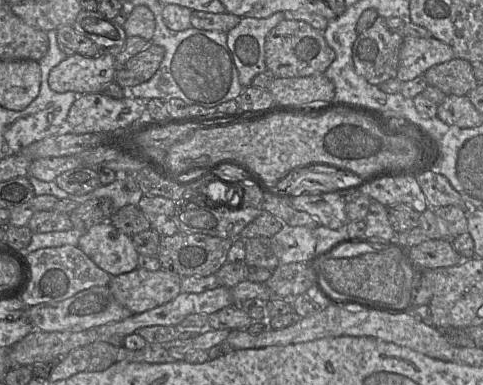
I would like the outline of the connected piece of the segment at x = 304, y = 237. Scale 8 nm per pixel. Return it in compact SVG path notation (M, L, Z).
M284 225L270 238L271 247L280 264L307 262L315 254L316 238L314 231L305 226Z

